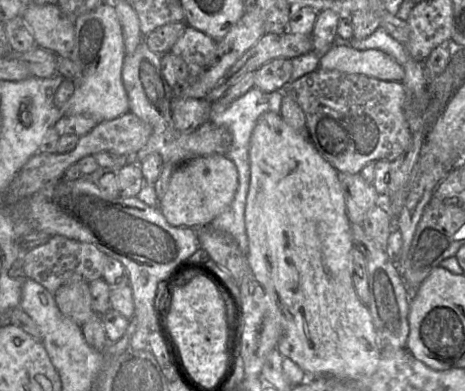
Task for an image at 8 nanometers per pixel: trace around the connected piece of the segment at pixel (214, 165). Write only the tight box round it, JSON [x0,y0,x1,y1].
[159,155,238,229]

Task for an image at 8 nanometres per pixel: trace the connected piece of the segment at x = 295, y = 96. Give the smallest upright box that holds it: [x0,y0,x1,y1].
[279,68,412,174]

